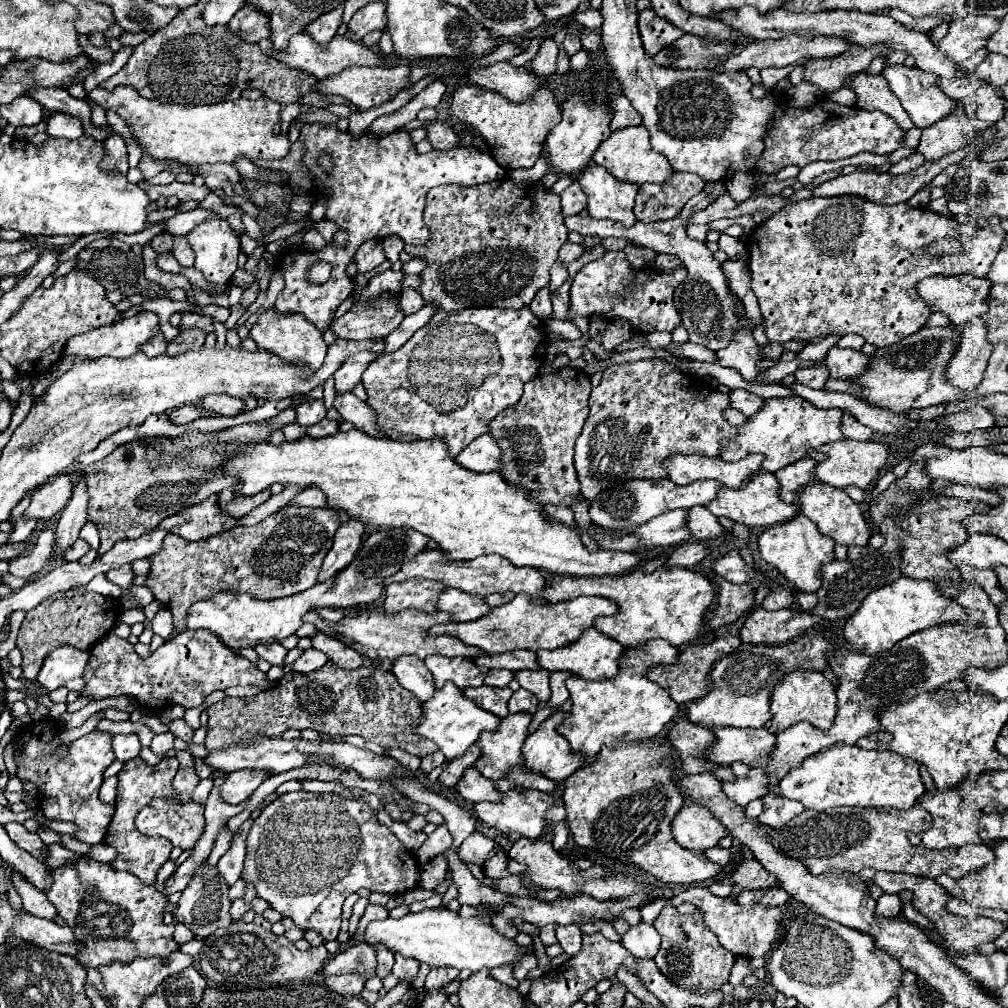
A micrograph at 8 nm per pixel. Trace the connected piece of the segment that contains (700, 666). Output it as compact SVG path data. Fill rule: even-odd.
M739 636L717 638L709 646L703 646L699 642L691 642L691 644L687 644L687 648L679 648L679 656L677 656L675 664L657 664L657 666L651 666L645 676L651 682L655 682L655 684L663 686L665 690L669 690L671 698L675 702L679 702L679 704L697 700L699 696L703 696L709 690L707 680L709 680L709 672L711 672L711 668L713 668L715 662L733 652L740 644L741 639Z

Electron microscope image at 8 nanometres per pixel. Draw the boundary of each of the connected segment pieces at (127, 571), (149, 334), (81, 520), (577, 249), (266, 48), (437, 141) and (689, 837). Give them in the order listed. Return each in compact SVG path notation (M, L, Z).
M127 564L127 566L123 566L123 568L117 568L117 570L111 570L111 572L107 572L105 574L107 576L107 580L109 582L113 582L113 584L117 584L117 586L121 586L121 588L131 588L133 586L133 572L131 572L131 566Z
M139 312L131 318L125 318L117 324L111 324L109 328L97 328L97 330L91 330L87 334L79 334L79 336L73 336L69 340L69 344L65 346L65 356L69 354L83 354L83 356L89 356L89 358L99 358L99 356L111 356L111 358L117 358L117 360L125 360L127 356L135 356L139 352L139 348L149 342L155 334L159 332L159 318L151 312Z
M83 476L83 480L75 486L73 496L57 522L55 558L61 558L65 550L79 538L79 530L85 526L85 518L87 518L87 500L89 500L89 494L87 494L85 476Z
M567 242L567 244L563 244L563 248L561 248L561 252L559 252L559 260L561 262L565 262L565 264L571 264L575 258L579 258L583 254L583 248L579 246L579 244L571 244L571 242Z
M299 32L299 34L291 36L289 46L287 46L285 50L275 50L269 38L261 40L261 42L259 42L259 48L261 48L263 54L275 56L275 60L287 64L289 68L297 68L297 70L309 72L309 74L315 76L315 78L327 78L327 76L339 74L341 70L345 70L345 68L349 68L349 66L353 66L353 64L357 64L357 66L387 66L387 64L389 64L387 58L381 58L381 56L373 54L373 50L367 48L365 44L353 42L353 40L345 38L345 36L333 36L333 38L329 40L329 44L321 46L321 44L317 44L307 32Z
M435 120L427 126L427 138L429 138L429 142L433 144L435 150L457 148L459 140L461 140L461 136L455 134L455 130L449 124L441 122L441 120Z
M683 804L681 812L675 814L671 832L675 842L683 848L699 852L705 848L715 848L717 842L727 836L727 828L723 828L723 824L699 804Z

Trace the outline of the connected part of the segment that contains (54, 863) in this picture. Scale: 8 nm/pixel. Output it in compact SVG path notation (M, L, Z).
M57 844L47 846L47 858L43 860L45 866L57 868L57 866L63 866L65 860L73 860L73 862L75 862L75 860L79 860L79 854L67 850L67 848L63 848L63 846L57 846Z

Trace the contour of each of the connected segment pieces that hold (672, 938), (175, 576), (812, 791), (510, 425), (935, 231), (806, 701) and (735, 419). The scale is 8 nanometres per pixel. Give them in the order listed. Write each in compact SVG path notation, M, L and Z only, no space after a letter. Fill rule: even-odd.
M665 906L661 914L653 920L653 928L661 936L661 948L655 956L655 964L659 972L673 984L677 984L683 990L707 994L719 990L723 982L729 980L735 956L727 952L723 946L719 946L717 936L711 934L711 930L707 930L707 926L703 924L701 910L697 910L691 916L681 916L675 906Z
M285 506L255 526L235 526L227 532L221 532L219 536L211 536L211 538L199 540L199 542L181 540L179 536L167 534L163 540L163 552L157 552L155 556L149 558L151 566L147 572L145 586L153 592L155 600L161 602L161 606L171 610L173 626L179 632L183 632L187 608L193 602L209 598L221 590L249 592L251 596L257 596L259 600L273 600L273 598L293 596L293 594L305 592L307 588L315 586L319 568L323 564L325 554L333 546L333 536L335 536L335 530L339 528L339 524L341 524L339 514L331 508Z
M835 744L809 756L799 768L793 768L781 782L781 794L801 802L805 808L823 812L835 806L861 808L911 808L925 792L919 776L919 764L891 750L863 750L857 744Z
M573 366L537 376L529 384L535 386L525 386L519 404L505 408L489 424L489 434L501 448L499 474L507 484L529 492L535 502L571 506L573 498L581 494L573 468L573 448L589 414L589 394L593 386L587 372Z
M861 196L801 200L785 206L755 230L757 232L753 232L747 240L751 252L751 288L759 300L765 336L769 342L817 342L829 334L845 336L853 332L861 334L865 342L877 348L895 344L915 334L933 314L915 292L921 278L935 274L973 274L977 278L985 278L999 252L999 244L1005 240L1001 226L977 226L975 222L959 224L953 218L933 214L927 208L911 208L907 202L883 206ZM939 238L953 238L961 242L961 248L951 256L929 256L927 246Z
M795 670L789 672L783 680L779 680L779 684L775 686L773 694L771 694L771 710L775 710L769 732L777 734L783 728L789 728L797 722L811 722L815 728L827 730L833 724L833 718L837 714L837 696L835 696L835 688L833 684L815 670Z
M731 406L724 411L724 416L731 425L737 427L742 426L747 420L745 415Z

